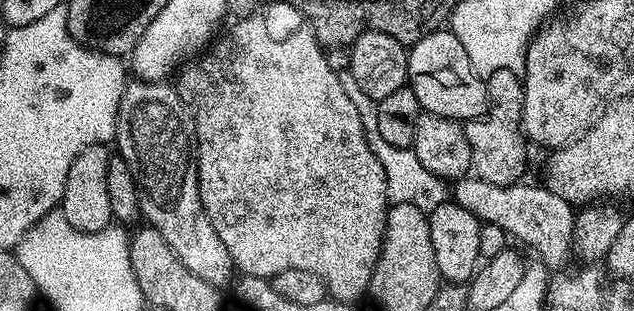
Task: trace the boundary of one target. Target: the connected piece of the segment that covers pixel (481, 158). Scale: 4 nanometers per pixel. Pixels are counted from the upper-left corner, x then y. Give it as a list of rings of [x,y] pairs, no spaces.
[[[500,70],[487,75],[489,87],[489,111],[481,118],[475,118],[464,123],[467,144],[471,144],[471,156],[473,157],[472,173],[476,177],[487,180],[487,184],[496,186],[511,186],[522,181],[521,173],[525,170],[525,146],[527,139],[521,132],[521,101],[523,100],[522,79],[518,71]]]

